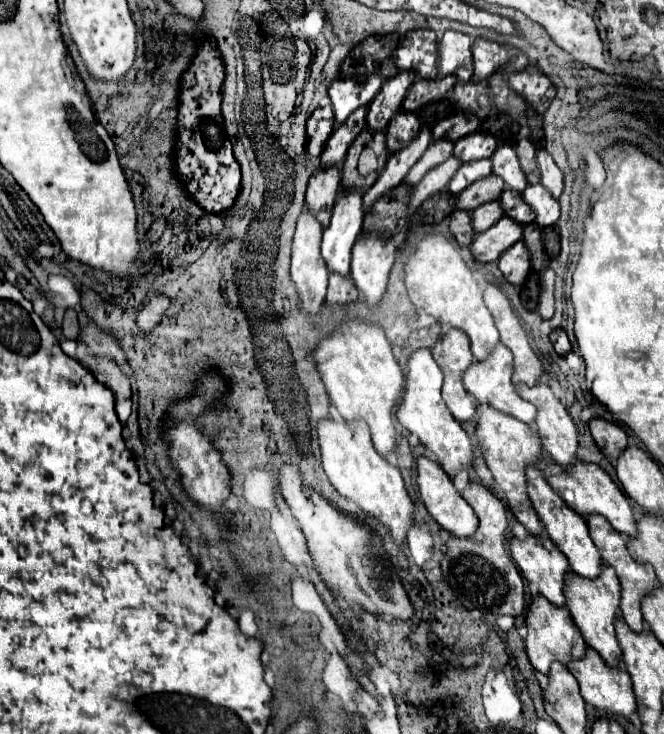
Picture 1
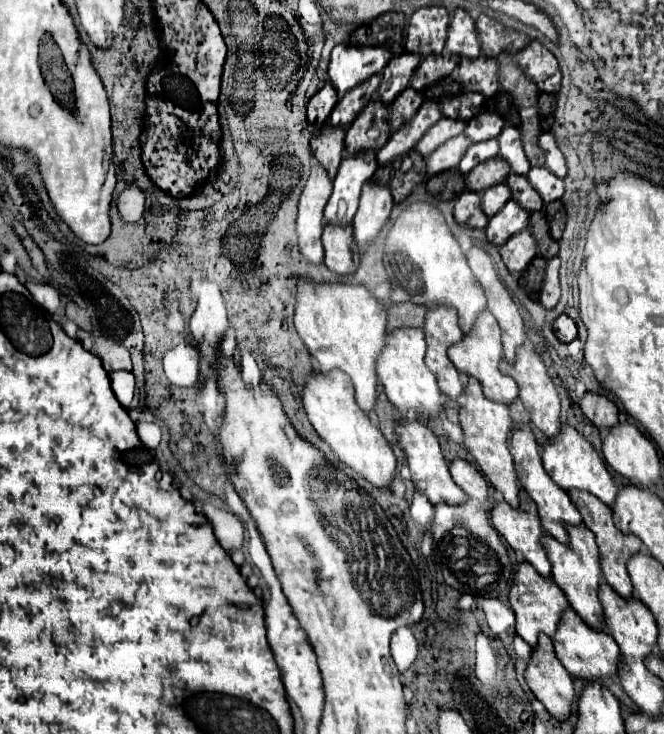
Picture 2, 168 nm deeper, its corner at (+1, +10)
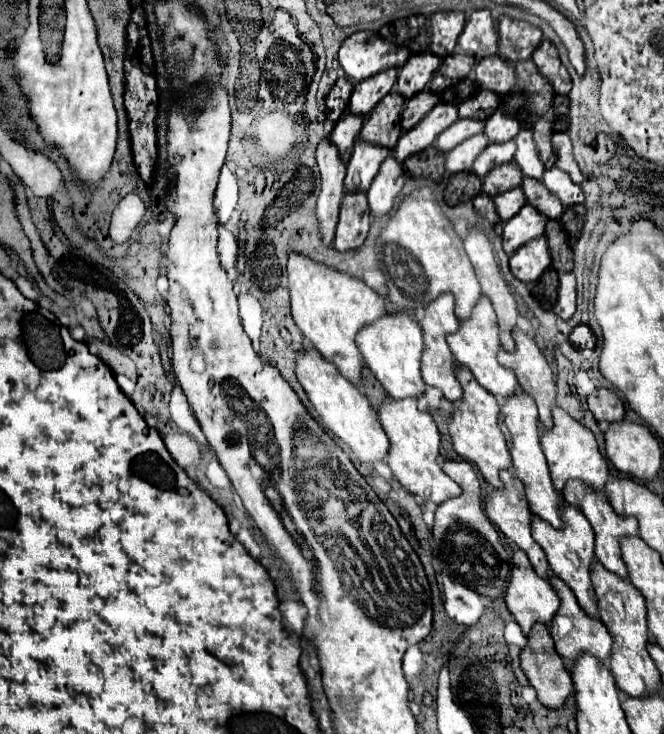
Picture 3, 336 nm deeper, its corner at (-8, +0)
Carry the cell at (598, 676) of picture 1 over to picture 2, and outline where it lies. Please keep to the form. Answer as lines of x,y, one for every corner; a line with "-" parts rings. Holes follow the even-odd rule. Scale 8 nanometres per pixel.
572,608
566,610
566,614
562,614
562,626
558,628
558,634
554,634
552,640
554,640
556,656
572,676
594,680
594,678
612,676
618,670
620,650
614,638
604,630
594,630
592,626
586,626
586,622
582,622

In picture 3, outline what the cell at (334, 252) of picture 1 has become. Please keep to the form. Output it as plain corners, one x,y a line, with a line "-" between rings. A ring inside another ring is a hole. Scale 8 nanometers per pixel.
357,140
351,160
347,164
345,192
347,194
351,194
351,192
365,194
387,156
389,156
387,148
379,148
375,144
367,144
363,140

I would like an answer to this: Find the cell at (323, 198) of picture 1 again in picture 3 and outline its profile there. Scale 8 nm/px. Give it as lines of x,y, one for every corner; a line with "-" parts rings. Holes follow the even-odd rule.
343,114
341,120
335,124
331,136
329,136
329,140
337,146
339,156
341,156
341,160
345,164
351,158
351,152
353,152
353,146
357,142
361,126
363,126
363,120
359,120
359,116
347,116
347,114

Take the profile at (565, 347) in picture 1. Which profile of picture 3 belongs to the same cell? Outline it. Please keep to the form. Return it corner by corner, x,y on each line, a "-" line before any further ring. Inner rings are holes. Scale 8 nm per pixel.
585,324
575,326
573,332
569,334
569,340
571,340
571,344
573,344
577,350
585,350
585,348
593,350
593,348
595,348
595,342
597,342
595,336
593,336
593,332
591,332
589,326
585,326

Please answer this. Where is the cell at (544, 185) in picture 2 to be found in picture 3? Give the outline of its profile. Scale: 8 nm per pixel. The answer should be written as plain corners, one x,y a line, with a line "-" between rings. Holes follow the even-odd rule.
551,168
545,170
541,182
547,186
547,190
551,194
555,194
563,206
571,206
571,204
581,204
583,202
583,190
581,186
573,184
573,180
559,168

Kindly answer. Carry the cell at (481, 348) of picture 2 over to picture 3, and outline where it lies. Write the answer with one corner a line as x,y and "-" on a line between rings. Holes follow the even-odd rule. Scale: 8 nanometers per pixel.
485,296
479,300
475,312
471,314
471,320
461,322
459,332
449,334
447,336
447,342
449,342
449,348
451,348
453,356
455,356
455,360
461,366
467,366
473,372
473,376
477,378
477,382
487,392
491,392
497,400
507,400
509,396
513,396
517,392
517,386
519,384
517,384
515,376
509,370
503,370
503,366
497,362
497,352
501,348
499,326
497,326
497,320
495,320
493,306
491,306
491,302

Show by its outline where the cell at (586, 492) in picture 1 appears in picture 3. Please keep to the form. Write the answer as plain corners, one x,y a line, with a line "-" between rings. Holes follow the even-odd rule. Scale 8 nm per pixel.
557,406
553,408
553,422
555,422
553,430
549,430
541,436
541,448
543,448
543,454
547,458
555,490
561,492
569,480
581,480
589,488
603,492
605,484
609,480
609,466
597,448
593,432
589,428
581,426
565,410
561,410

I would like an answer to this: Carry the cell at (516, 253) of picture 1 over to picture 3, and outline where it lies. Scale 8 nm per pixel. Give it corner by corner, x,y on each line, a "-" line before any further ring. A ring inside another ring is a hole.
539,236
527,244
523,244
509,260
511,272
521,280
521,282
533,282
537,280
549,266
551,266
551,256
547,248
545,236

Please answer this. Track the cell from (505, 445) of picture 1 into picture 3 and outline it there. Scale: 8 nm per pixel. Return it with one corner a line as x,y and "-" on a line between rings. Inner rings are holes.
459,366
457,368
457,378
463,386
463,398
459,400
459,404
455,406
453,412
453,420
449,424
449,434
453,438
453,448
455,452
469,460
471,464
475,464
479,468
479,472
483,474
483,478
497,490
503,488
503,482
499,478
501,470
507,470
511,466
511,456
509,456
509,448
507,448
507,440
505,434
499,428
499,416
501,416
501,406
495,400
495,396
491,396
485,388
481,388
481,384
477,384
475,376

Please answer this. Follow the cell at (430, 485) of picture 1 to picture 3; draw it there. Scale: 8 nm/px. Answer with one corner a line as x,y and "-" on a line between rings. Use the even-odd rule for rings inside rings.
385,398
385,402
379,408
379,420
381,420
381,424
391,440
387,464
407,492
417,494
423,500
431,500
435,504
443,504
445,500
461,494
459,484
455,484
443,472
443,468
439,464
439,446
441,446
439,430
435,426
433,418
429,416
429,412
417,410
417,400

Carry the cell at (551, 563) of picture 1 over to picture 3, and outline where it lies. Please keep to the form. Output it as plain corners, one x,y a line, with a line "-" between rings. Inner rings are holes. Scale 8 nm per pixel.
509,470
501,472
501,480
505,482
505,488
503,490
493,490
487,500
485,500
485,512
489,516
489,520
509,538
513,540
531,560
535,572
541,576
541,578
551,578
551,570
549,570
549,564
547,564
547,558
545,558
545,552
541,550
541,546
531,538
531,508
529,508
529,502
525,498
525,486
519,478
515,478

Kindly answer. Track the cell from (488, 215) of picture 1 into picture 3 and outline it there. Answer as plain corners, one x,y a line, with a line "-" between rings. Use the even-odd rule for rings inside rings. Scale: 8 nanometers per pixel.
521,188
507,190
507,192
499,194
499,196
495,196
493,202
495,202
497,214
499,214
499,218
501,218
503,222
507,222
511,216
515,216
515,214
517,214
525,204
527,204
525,194
521,192

